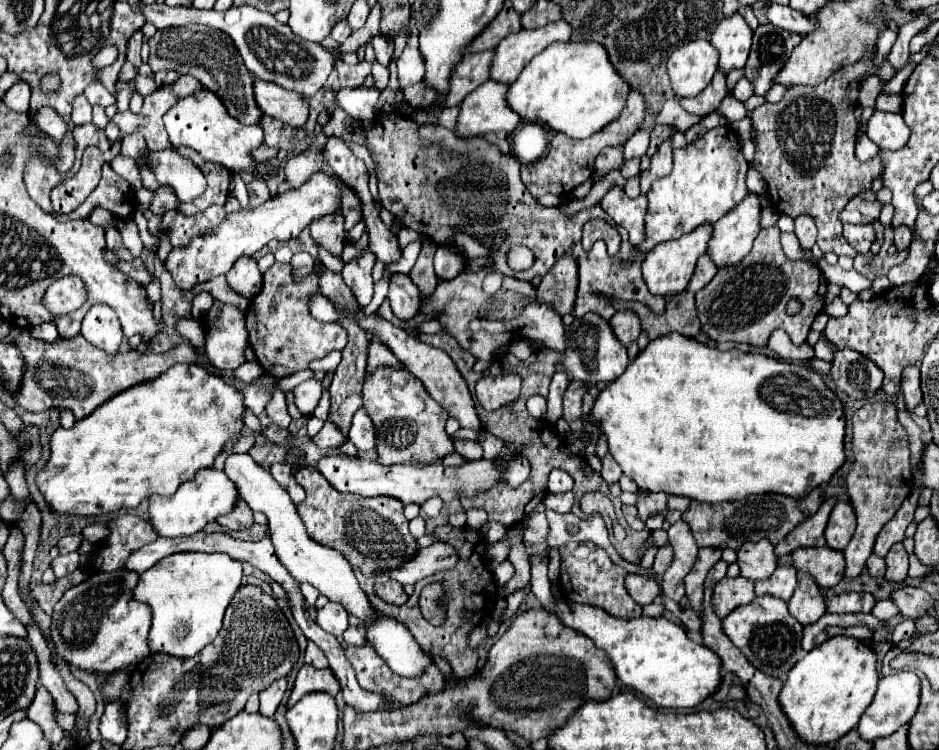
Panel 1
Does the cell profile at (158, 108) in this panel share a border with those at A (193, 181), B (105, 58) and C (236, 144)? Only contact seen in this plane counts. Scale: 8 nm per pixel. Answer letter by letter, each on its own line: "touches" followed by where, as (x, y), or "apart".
A: touches (160, 150)
B: apart
C: touches (171, 108)

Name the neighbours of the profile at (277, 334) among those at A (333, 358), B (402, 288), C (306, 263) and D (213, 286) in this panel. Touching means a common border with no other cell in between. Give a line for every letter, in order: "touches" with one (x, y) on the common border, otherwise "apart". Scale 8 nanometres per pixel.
A: touches (323, 356)
B: apart
C: touches (294, 277)
D: touches (248, 306)

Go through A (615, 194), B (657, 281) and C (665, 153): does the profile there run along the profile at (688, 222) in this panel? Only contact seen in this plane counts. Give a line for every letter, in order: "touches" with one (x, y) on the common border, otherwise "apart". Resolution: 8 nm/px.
A: touches (645, 222)
B: touches (681, 236)
C: touches (666, 175)

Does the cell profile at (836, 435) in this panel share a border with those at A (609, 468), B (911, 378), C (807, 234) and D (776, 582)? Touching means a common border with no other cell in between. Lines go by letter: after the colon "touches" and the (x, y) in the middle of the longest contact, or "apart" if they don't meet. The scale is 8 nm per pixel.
A: touches (616, 462)
B: apart
C: apart
D: apart

